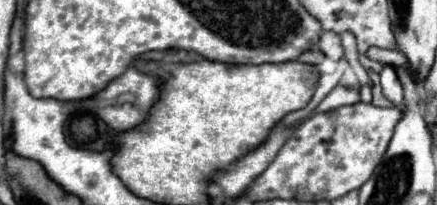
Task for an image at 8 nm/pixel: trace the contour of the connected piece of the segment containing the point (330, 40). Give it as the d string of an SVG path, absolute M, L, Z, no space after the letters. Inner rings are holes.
M323 33L319 43L317 43L319 51L323 51L329 59L341 59L343 57L343 47L341 47L341 37L337 33Z

